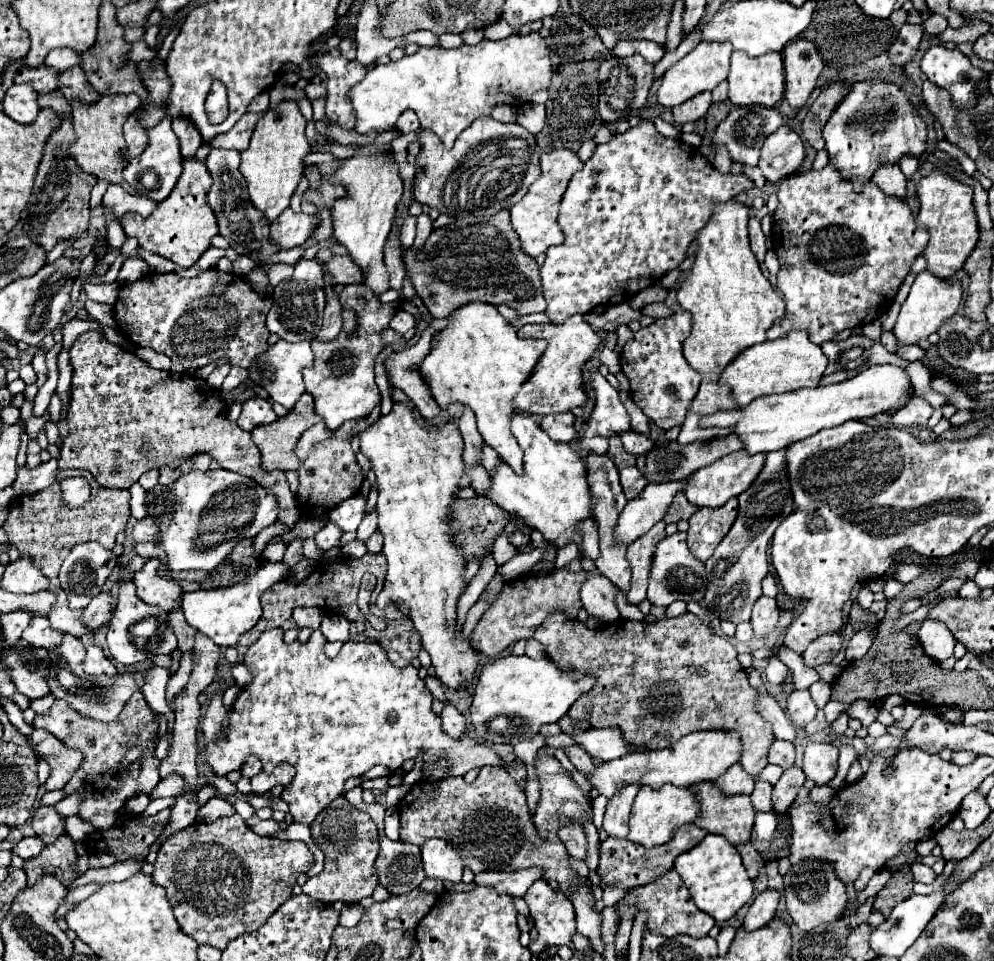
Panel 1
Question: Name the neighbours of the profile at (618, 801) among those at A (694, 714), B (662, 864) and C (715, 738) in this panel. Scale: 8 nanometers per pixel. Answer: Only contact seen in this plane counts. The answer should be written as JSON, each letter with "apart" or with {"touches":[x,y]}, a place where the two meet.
{"A":"apart","B":{"touches":[617,838]},"C":{"touches":[623,787]}}

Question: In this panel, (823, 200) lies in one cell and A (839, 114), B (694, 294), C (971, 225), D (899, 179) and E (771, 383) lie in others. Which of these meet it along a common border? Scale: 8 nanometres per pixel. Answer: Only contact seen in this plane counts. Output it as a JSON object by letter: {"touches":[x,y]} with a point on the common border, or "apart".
{"A":{"touches":[841,176]},"B":{"touches":[783,314]},"C":{"touches":[926,230]},"D":{"touches":[886,193]},"E":{"touches":[796,330]}}

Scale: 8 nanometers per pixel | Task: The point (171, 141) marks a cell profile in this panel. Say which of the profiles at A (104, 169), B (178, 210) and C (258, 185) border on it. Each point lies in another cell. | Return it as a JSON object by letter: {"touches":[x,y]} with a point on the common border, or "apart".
{"A":{"touches":[126,181]},"B":{"touches":[176,183]},"C":"apart"}

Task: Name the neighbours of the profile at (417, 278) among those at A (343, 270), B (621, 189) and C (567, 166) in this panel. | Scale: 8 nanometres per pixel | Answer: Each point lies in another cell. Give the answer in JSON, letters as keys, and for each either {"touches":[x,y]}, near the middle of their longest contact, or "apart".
{"A":"apart","B":{"touches":[542,289]},"C":{"touches":[518,236]}}

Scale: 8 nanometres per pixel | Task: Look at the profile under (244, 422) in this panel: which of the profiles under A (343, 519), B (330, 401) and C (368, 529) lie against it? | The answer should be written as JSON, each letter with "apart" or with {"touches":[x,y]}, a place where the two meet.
{"A":"apart","B":"apart","C":"apart"}

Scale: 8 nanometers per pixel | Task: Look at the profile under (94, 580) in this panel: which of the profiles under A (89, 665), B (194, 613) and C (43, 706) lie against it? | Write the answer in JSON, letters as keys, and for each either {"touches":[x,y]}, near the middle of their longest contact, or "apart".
{"A":"apart","B":"apart","C":"apart"}

